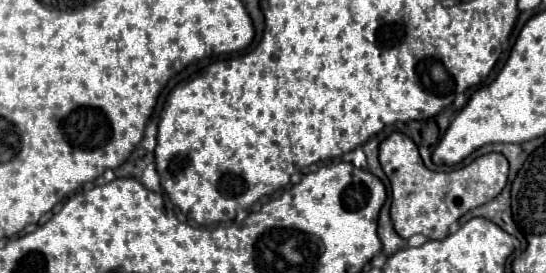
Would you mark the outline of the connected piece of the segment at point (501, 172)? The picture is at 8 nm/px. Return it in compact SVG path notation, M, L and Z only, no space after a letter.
M393 132L381 142L379 162L391 182L391 220L403 238L423 234L429 240L443 240L443 236L447 236L447 228L465 212L493 200L507 184L509 174L507 158L497 152L485 154L471 164L451 172L431 172L425 168L415 142L401 132Z

